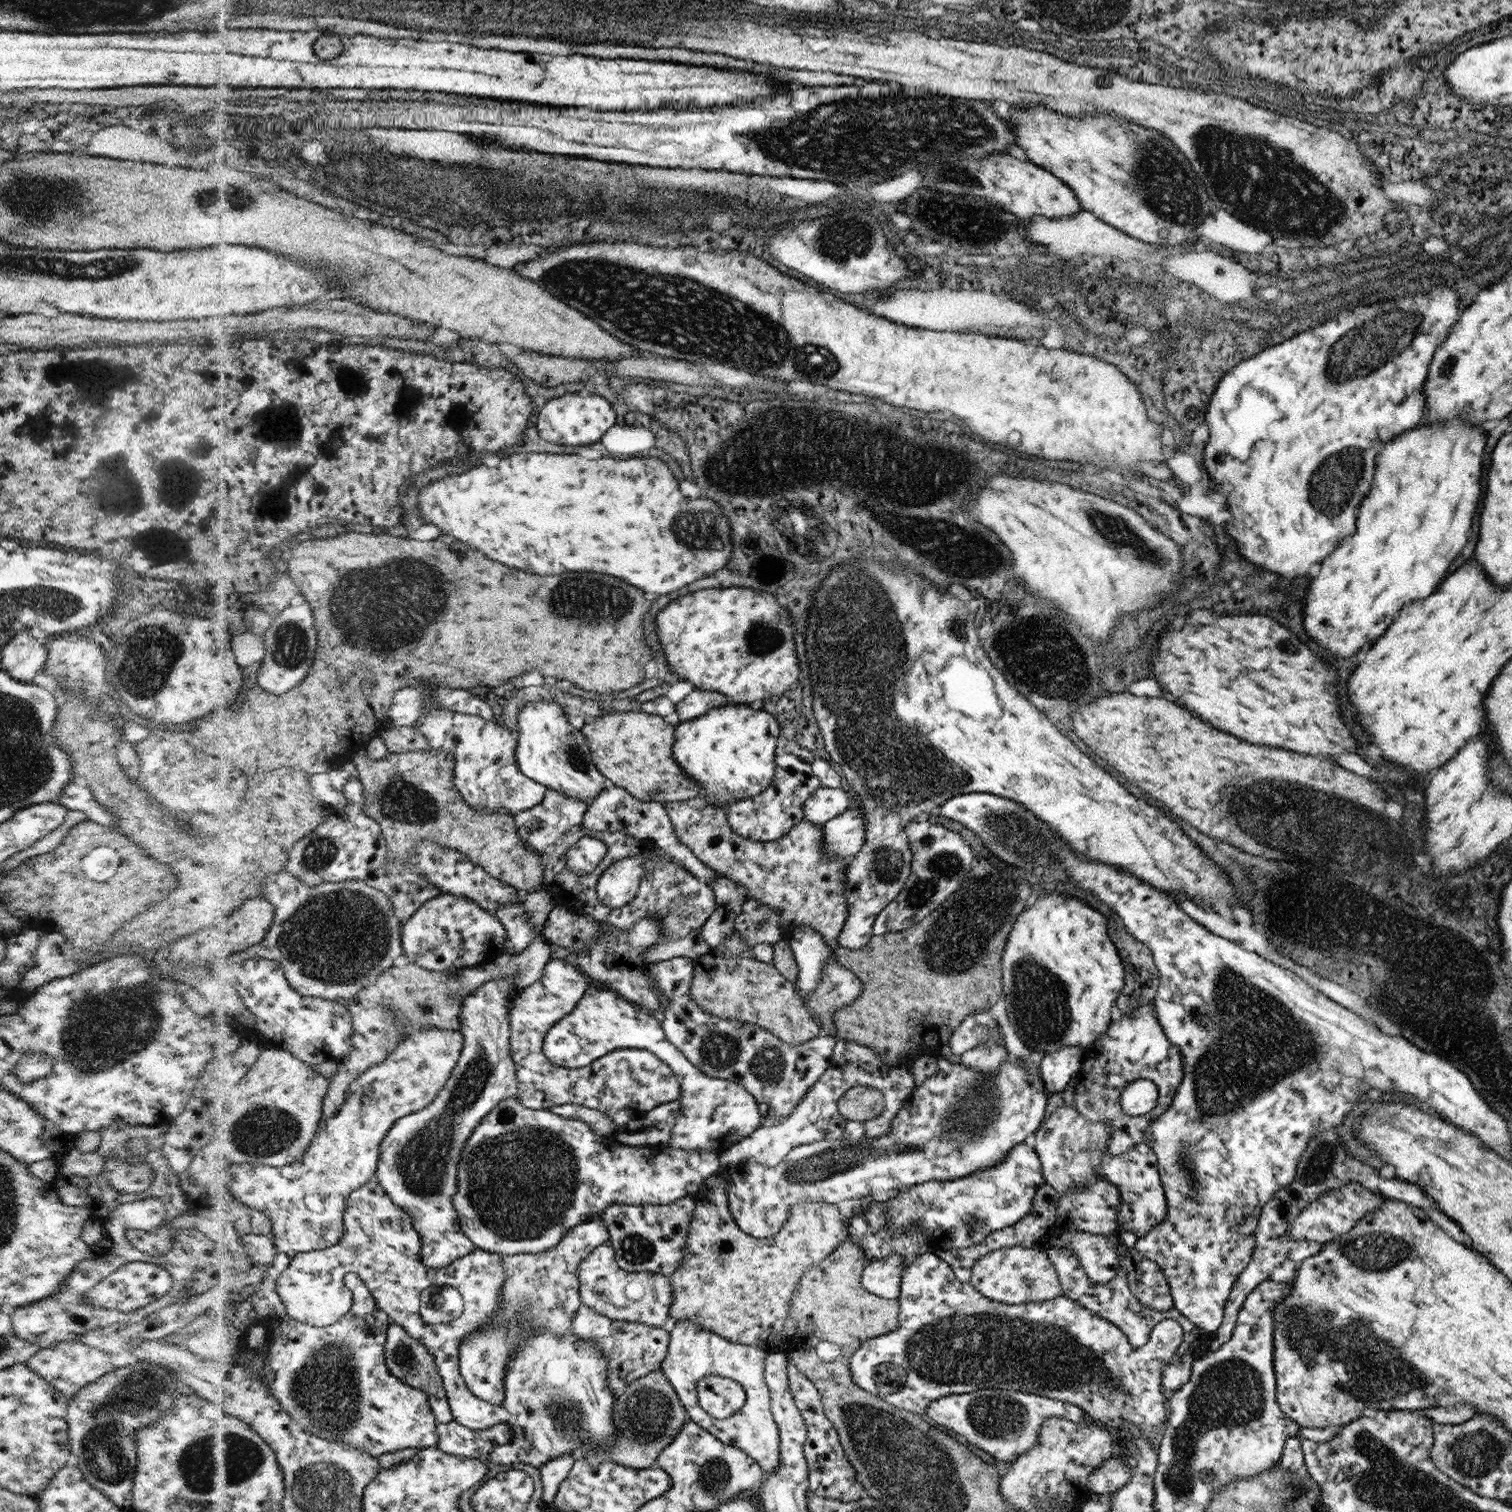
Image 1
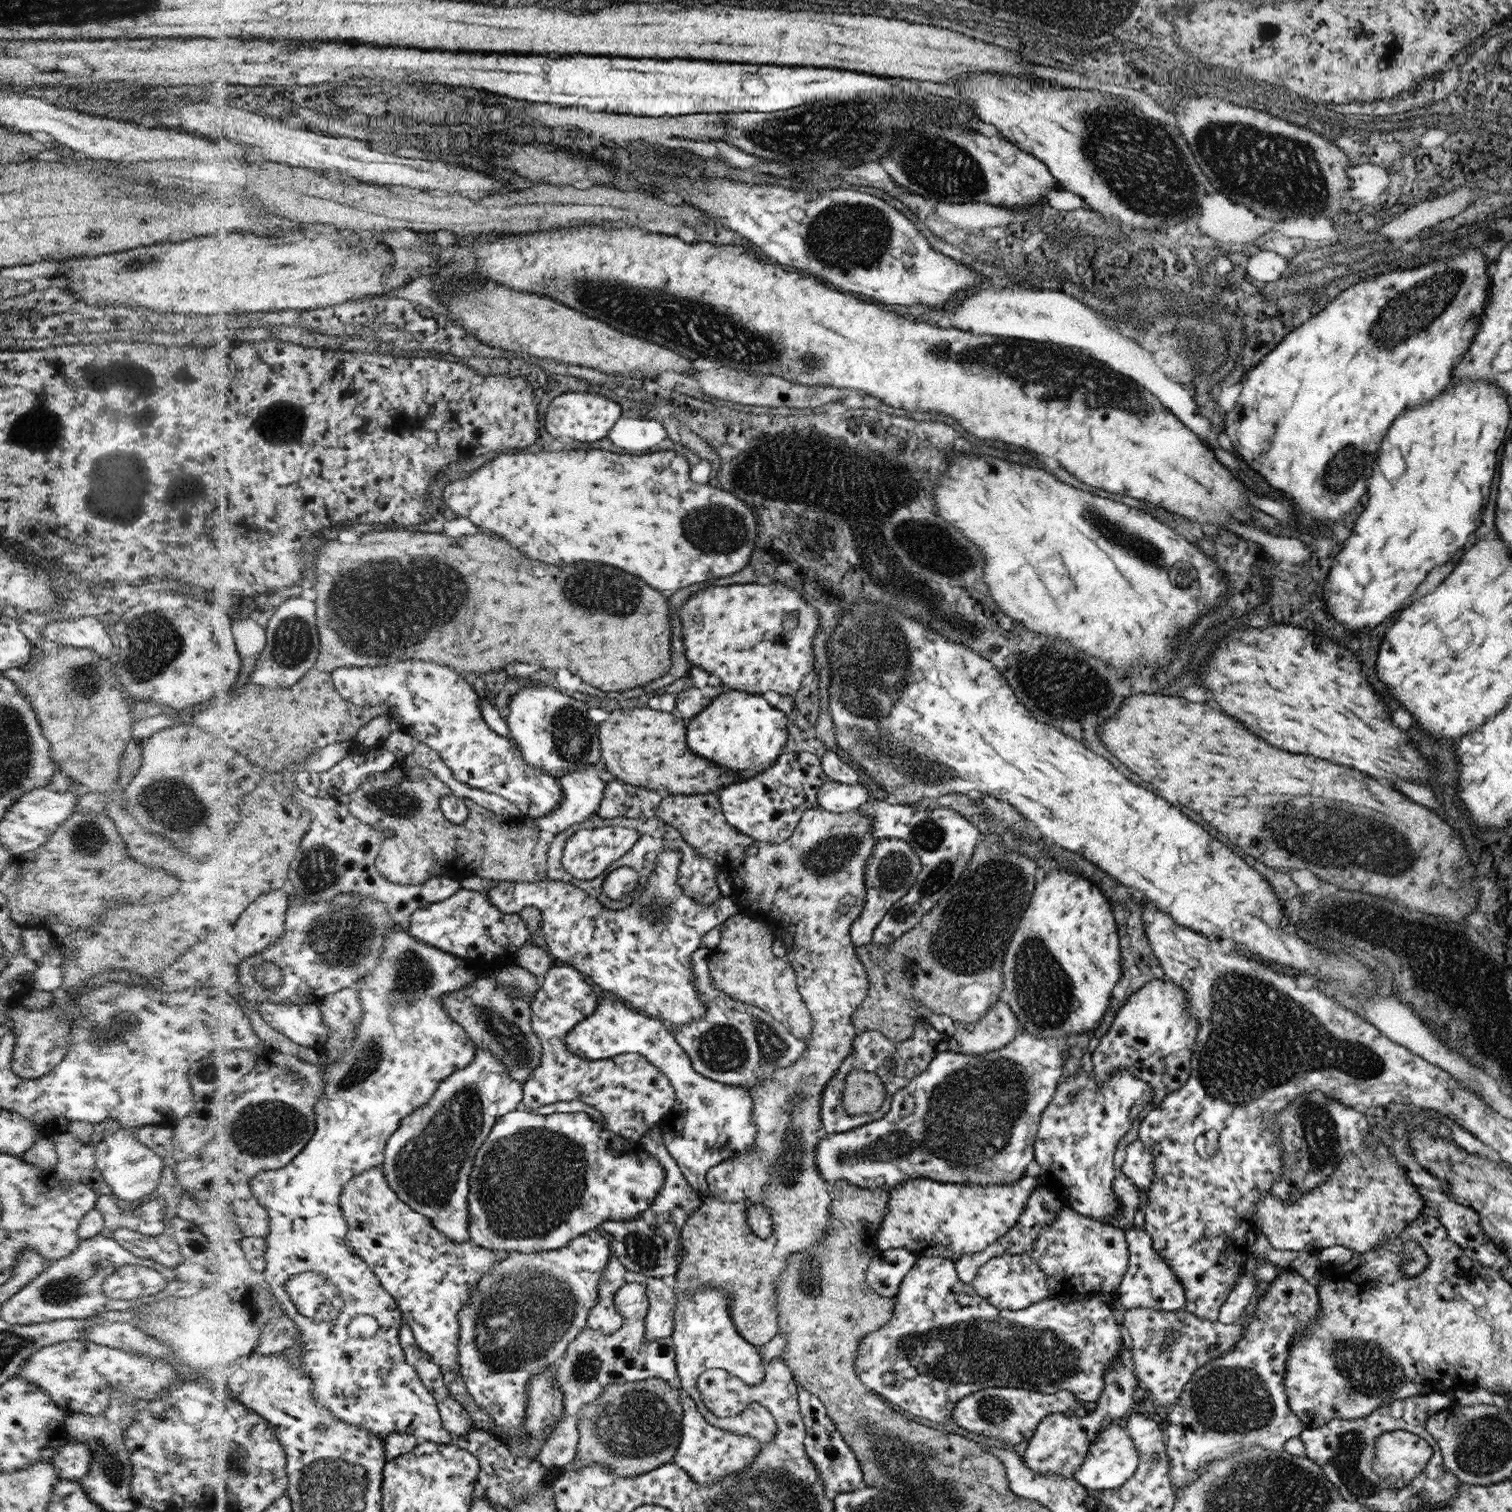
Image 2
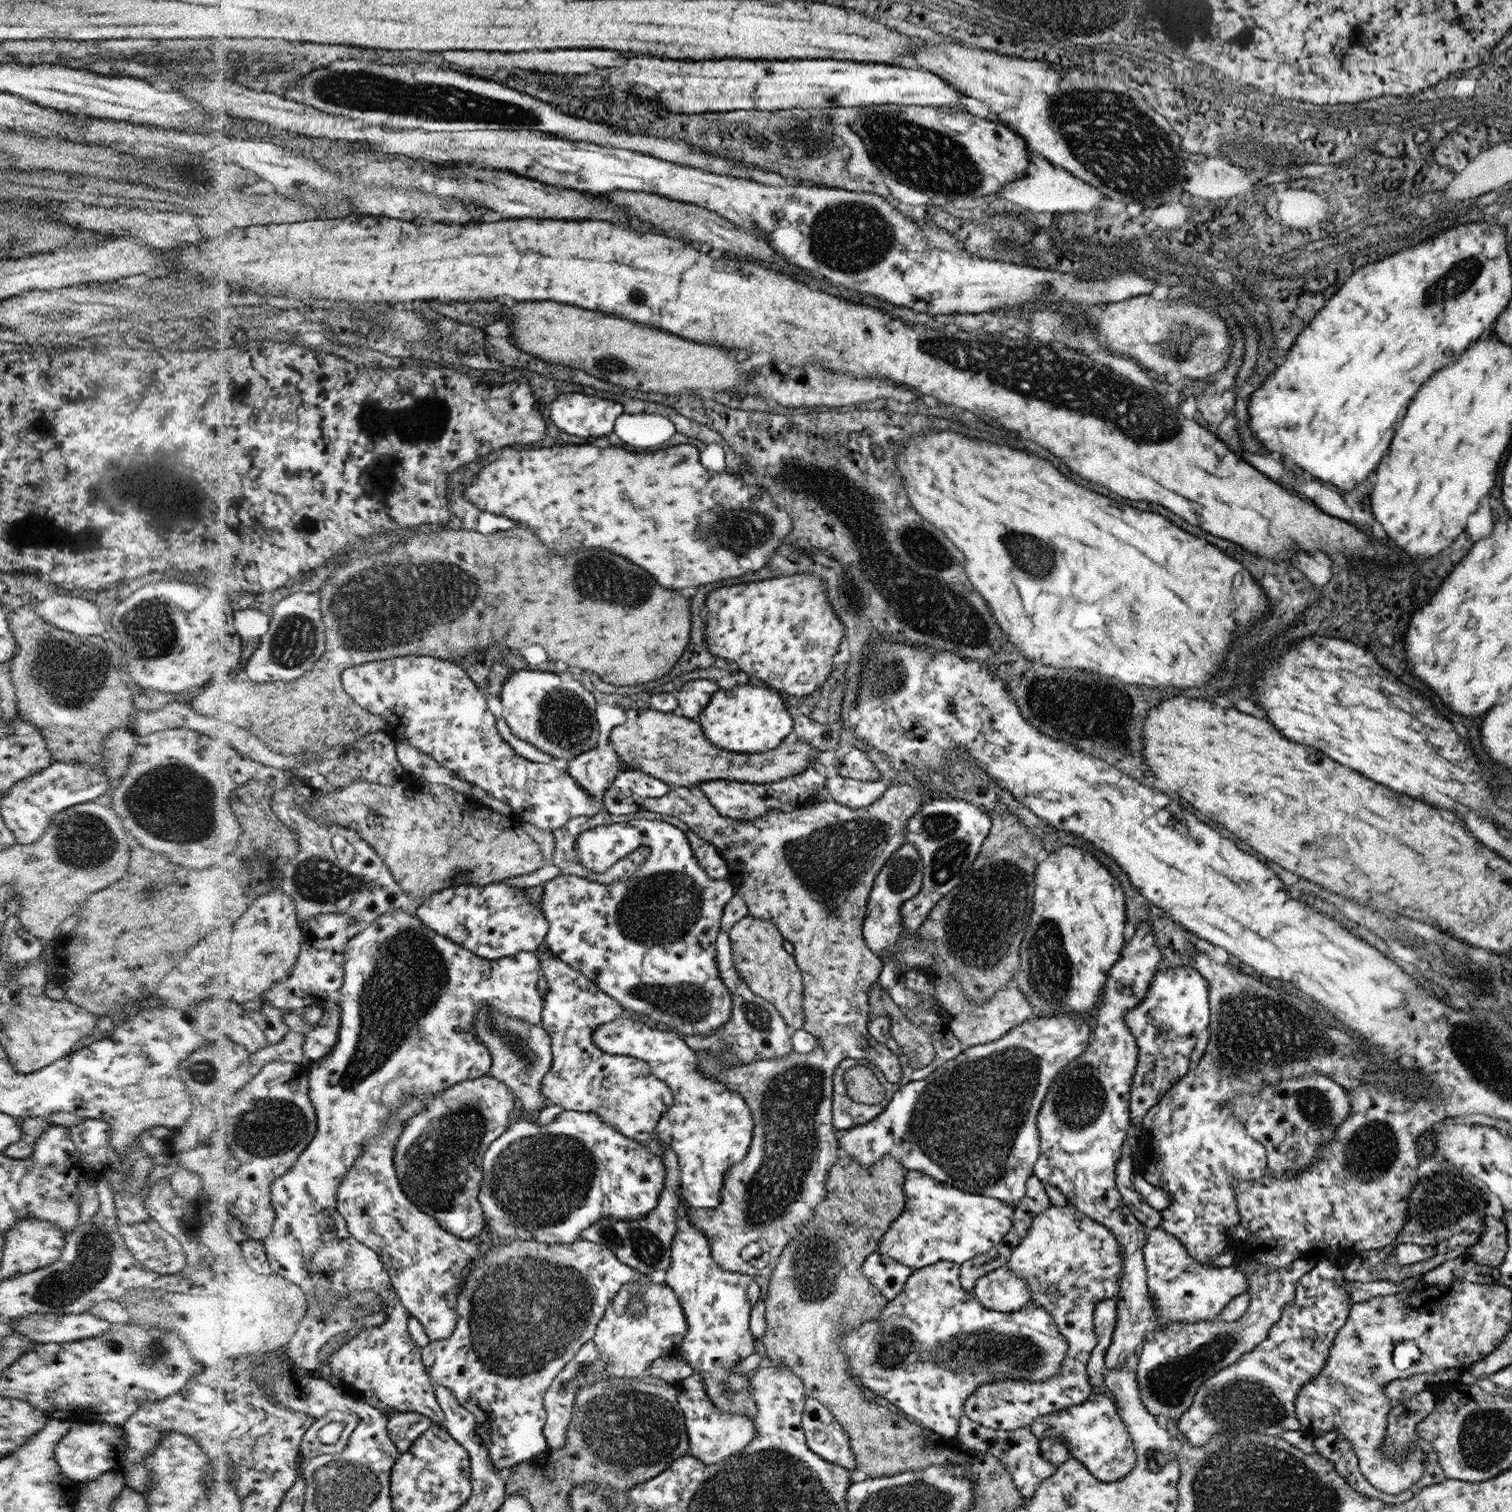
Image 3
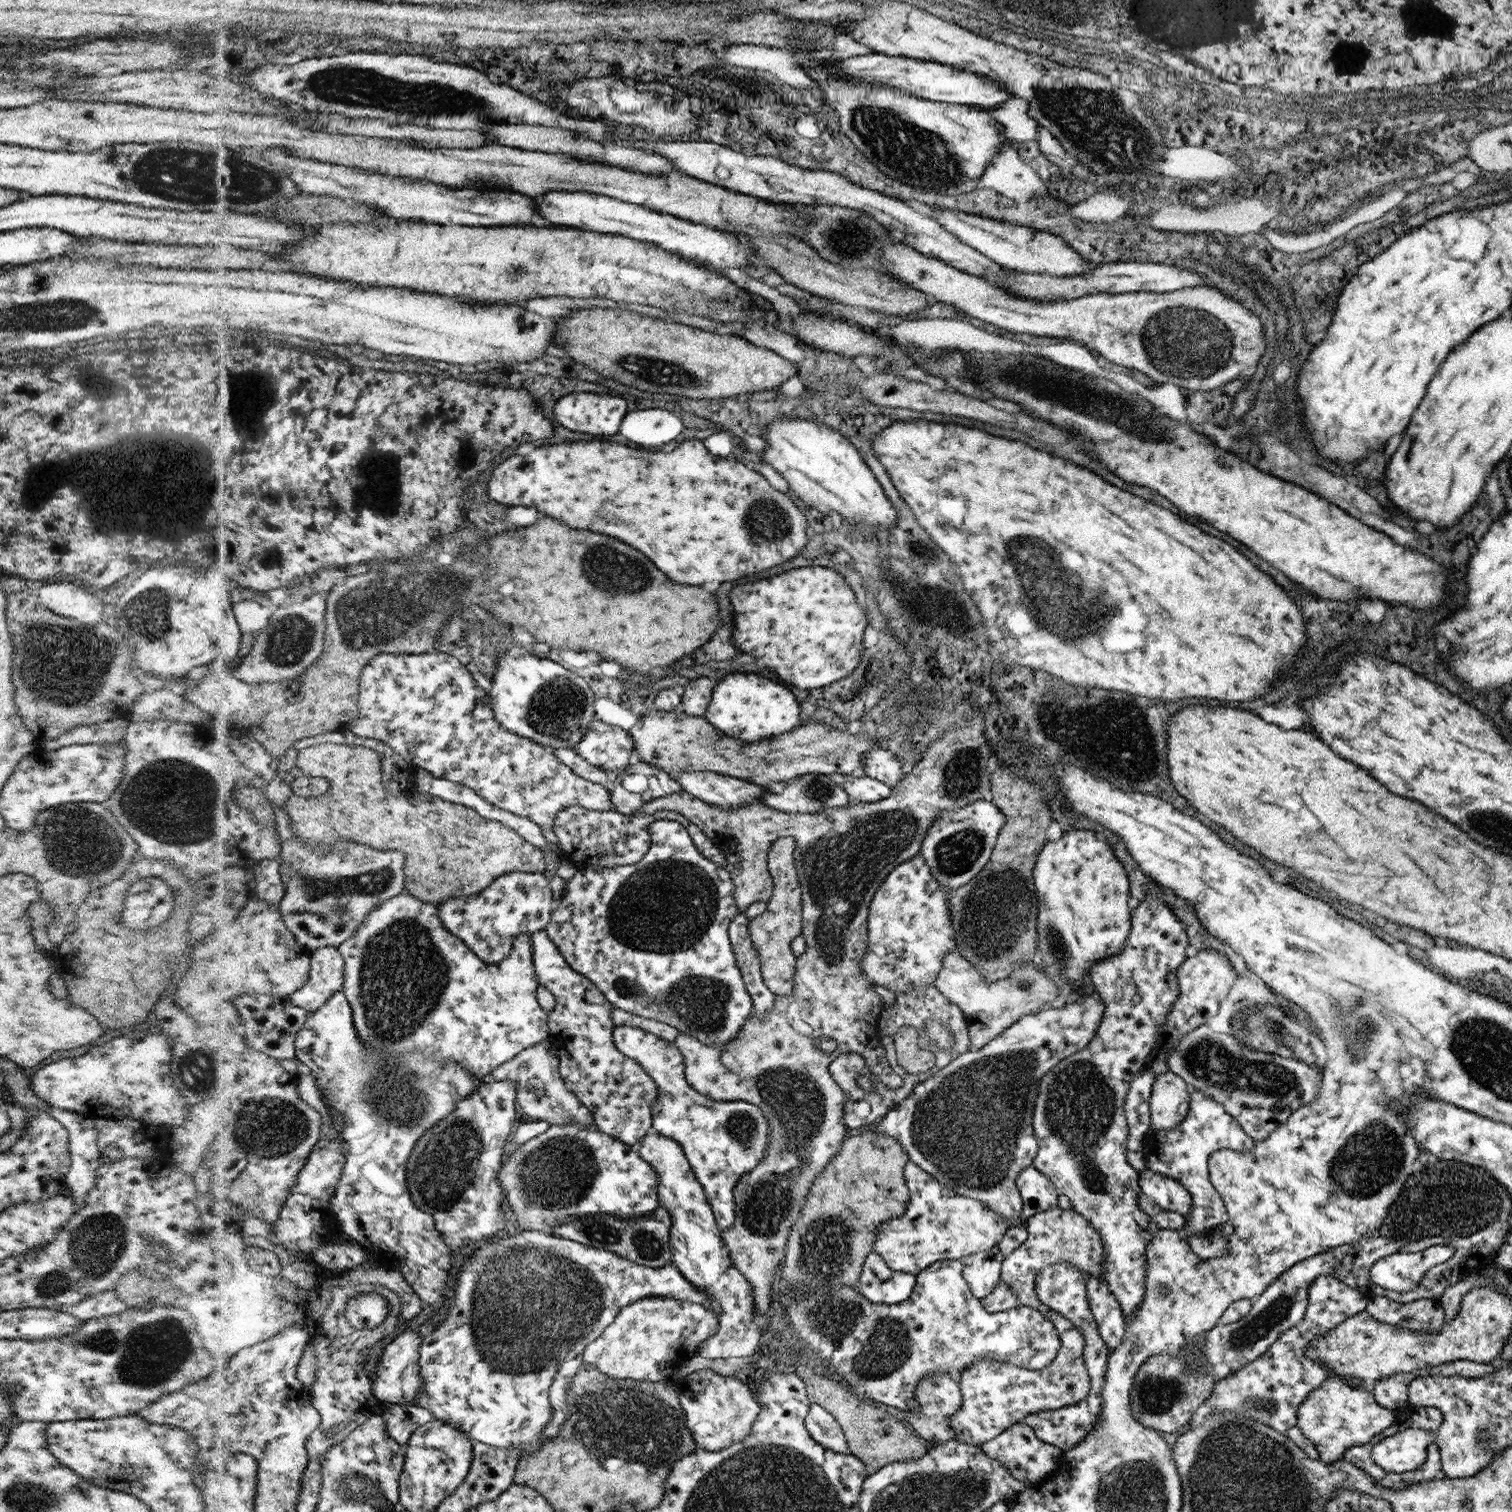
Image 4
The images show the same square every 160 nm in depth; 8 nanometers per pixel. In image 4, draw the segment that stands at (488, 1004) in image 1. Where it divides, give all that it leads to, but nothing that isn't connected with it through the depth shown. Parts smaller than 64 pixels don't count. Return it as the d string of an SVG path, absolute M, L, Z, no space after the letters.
M487 1079L485 1083L475 1087L469 1096L458 1102L455 1114L440 1120L415 1143L410 1163L407 1164L407 1181L411 1197L419 1209L435 1217L436 1228L442 1233L445 1244L451 1246L453 1250L476 1241L492 1240L496 1232L505 1229L507 1224L507 1212L501 1210L499 1200L502 1187L499 1186L499 1171L505 1138L508 1138L509 1130L513 1130L511 1128L515 1118L513 1098L517 1098L514 1082Z

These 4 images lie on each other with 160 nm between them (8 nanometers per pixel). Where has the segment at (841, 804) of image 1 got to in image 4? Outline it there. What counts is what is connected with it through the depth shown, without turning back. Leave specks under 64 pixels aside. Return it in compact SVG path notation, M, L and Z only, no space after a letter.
M863 774L843 775L842 787L853 802L875 802L890 793L890 787Z

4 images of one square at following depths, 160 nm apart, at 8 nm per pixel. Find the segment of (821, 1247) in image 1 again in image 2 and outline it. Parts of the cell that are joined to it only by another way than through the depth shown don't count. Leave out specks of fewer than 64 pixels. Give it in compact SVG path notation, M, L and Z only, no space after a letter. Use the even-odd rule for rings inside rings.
M714 793L667 795L662 797L659 806L656 808L656 816L663 822L666 822L669 828L673 826L673 829L679 832L681 839L691 846L697 854L712 860L717 865L719 871L728 874L731 882L735 882L735 902L741 914L750 919L758 920L759 923L765 923L768 927L771 926L772 923L775 923L775 927L771 929L771 932L781 934L784 939L785 944L783 944L783 948L786 950L785 959L789 961L791 967L794 969L798 992L802 995L803 1002L806 1004L806 1008L809 1010L811 1020L813 1021L813 1030L806 1039L808 1045L806 1050L803 1051L801 1058L797 1059L794 1064L790 1064L785 1068L778 1068L775 1082L772 1083L769 1078L764 1078L764 1080L759 1080L759 1083L754 1087L748 1086L747 1090L753 1101L754 1123L757 1125L758 1129L754 1142L747 1151L735 1156L733 1159L724 1160L721 1164L717 1164L717 1166L706 1172L706 1181L709 1188L701 1197L702 1204L699 1204L699 1207L695 1209L695 1211L687 1217L686 1222L683 1223L681 1240L678 1243L680 1248L685 1249L685 1251L682 1252L680 1261L678 1261L677 1264L678 1268L674 1272L675 1282L672 1288L676 1296L694 1294L694 1292L697 1292L700 1288L704 1288L704 1286L722 1288L722 1292L726 1292L729 1299L731 1299L730 1316L731 1319L733 1319L734 1327L747 1341L759 1348L765 1343L769 1343L770 1339L773 1339L774 1336L779 1333L777 1286L780 1275L786 1270L790 1255L794 1252L805 1251L806 1248L814 1247L816 1244L819 1244L819 1241L823 1240L823 1233L827 1232L830 1225L831 1198L829 1197L829 1187L827 1186L826 1178L823 1178L822 1172L820 1172L815 1162L815 1148L817 1148L818 1140L827 1136L827 1134L821 1130L821 1094L823 1090L825 1090L825 1084L835 1075L842 1060L848 1057L851 1058L851 1054L854 1052L853 1040L854 1036L859 1032L857 1028L854 1027L851 1016L862 1003L862 1000L866 998L866 992L869 990L869 976L867 975L865 965L861 963L861 960L857 957L857 953L855 953L856 947L851 941L850 928L864 908L866 887L865 868L867 866L867 860L873 855L871 852L873 852L874 844L877 843L877 838L874 838L875 828L873 824L870 824L870 816L864 816L862 812L858 812L856 809L841 813L829 812L817 805L813 809L805 809L802 812L793 833L783 842L775 844L766 841L756 842L753 838L747 837L746 834L739 833L739 830L735 829L733 825L727 822L726 817L722 815L722 808L720 807L718 797L714 795ZM755 1204L766 1208L773 1220L773 1232L765 1239L758 1237L754 1233L754 1230L751 1230L751 1226L748 1223L747 1209L754 1207Z

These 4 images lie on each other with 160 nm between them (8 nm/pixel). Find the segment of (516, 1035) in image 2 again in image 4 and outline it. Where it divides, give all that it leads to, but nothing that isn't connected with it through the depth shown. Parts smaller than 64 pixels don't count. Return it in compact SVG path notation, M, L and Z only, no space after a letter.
M549 1040L537 1043L518 1052L513 1059L506 1060L490 1072L488 1079L493 1081L508 1080L514 1082L517 1088L519 1106L527 1116L537 1121L547 1121L549 1126L554 1124L572 1124L586 1129L595 1127L592 1114L565 1088L558 1073L558 1058Z

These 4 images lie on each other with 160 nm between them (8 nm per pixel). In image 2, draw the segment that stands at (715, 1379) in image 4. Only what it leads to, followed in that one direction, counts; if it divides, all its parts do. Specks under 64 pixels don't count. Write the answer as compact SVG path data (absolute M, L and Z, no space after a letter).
M681 1393L681 1405L681 1442L673 1456L672 1463L685 1469L694 1482L702 1484L702 1486L711 1486L724 1476L729 1477L743 1471L754 1462L761 1445L753 1436L735 1434L727 1432L726 1429L715 1428L702 1417L700 1412L697 1412L694 1400L685 1393Z

